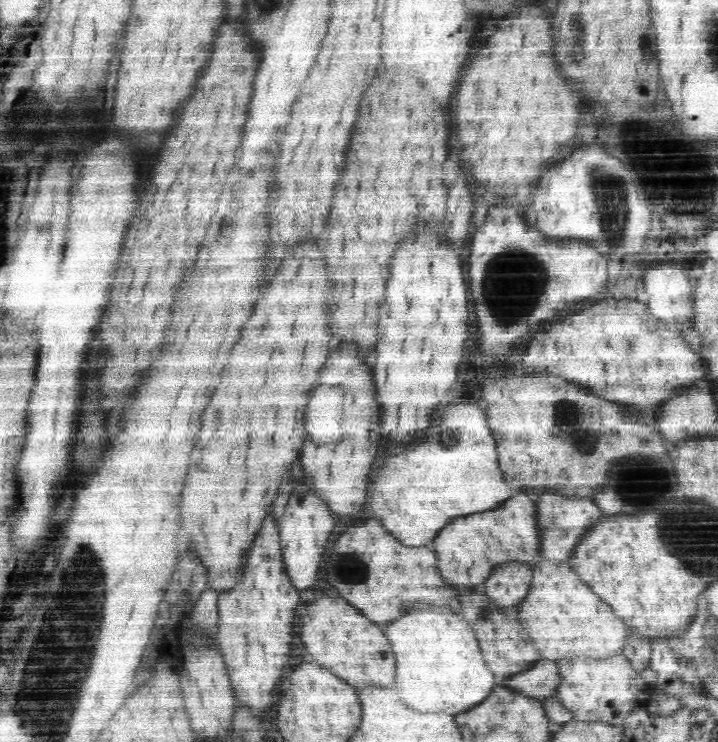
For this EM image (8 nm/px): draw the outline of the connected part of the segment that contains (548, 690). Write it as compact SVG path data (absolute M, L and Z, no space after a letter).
M544 658L533 664L530 669L500 680L502 686L538 700L556 697L561 682L562 675L557 661L552 662Z

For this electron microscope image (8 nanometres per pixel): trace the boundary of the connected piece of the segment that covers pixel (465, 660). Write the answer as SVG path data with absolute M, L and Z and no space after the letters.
M422 606L412 610L404 618L388 624L386 634L394 646L398 660L396 688L400 692L400 698L404 704L418 712L448 712L448 714L468 712L470 708L482 704L484 698L488 698L492 690L498 686L496 684L498 678L490 672L488 664L484 662L476 632L470 628L462 614L458 616L456 612L446 608Z

